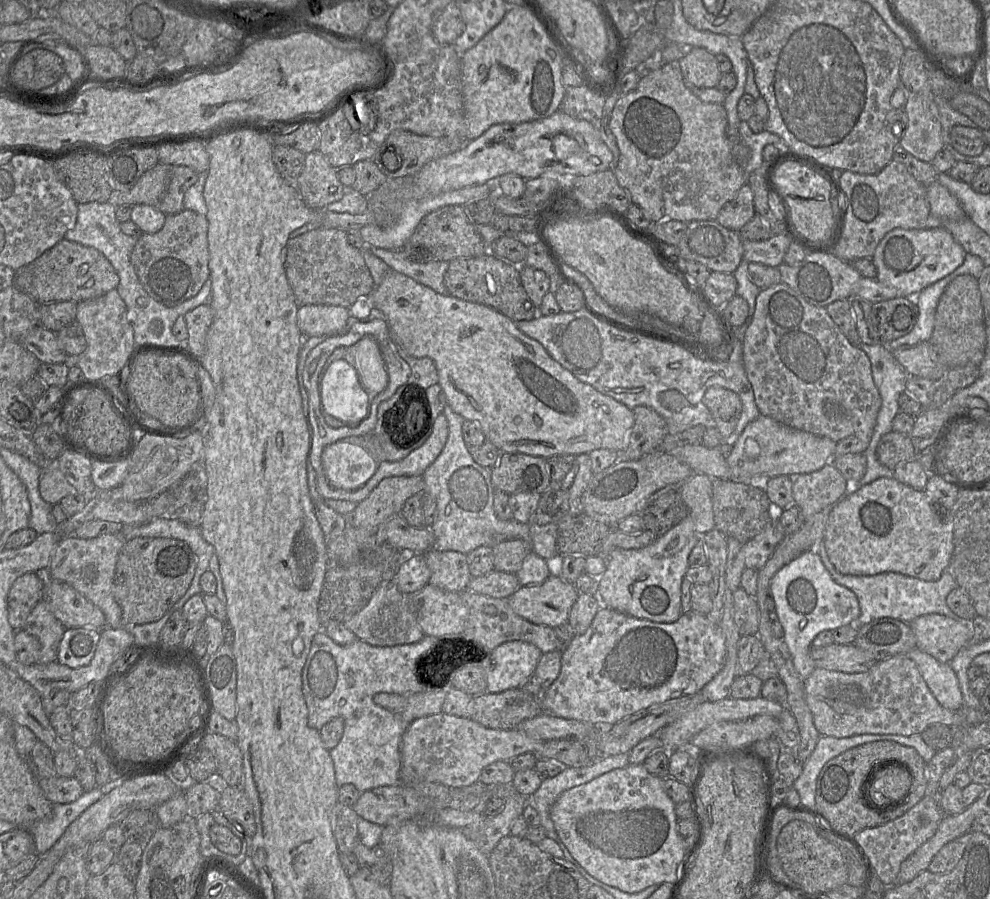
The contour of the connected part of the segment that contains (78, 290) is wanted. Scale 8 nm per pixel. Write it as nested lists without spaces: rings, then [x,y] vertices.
[[[66,239],[60,240],[30,264],[16,271],[29,271],[32,284],[28,289],[39,305],[61,301],[81,302],[117,289],[119,276],[110,261],[94,247]]]

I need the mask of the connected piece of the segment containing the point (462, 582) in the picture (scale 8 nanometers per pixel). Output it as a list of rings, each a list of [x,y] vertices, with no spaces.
[[[431,549],[424,553],[424,558],[431,573],[430,585],[447,592],[462,592],[468,589],[472,577],[465,554]]]

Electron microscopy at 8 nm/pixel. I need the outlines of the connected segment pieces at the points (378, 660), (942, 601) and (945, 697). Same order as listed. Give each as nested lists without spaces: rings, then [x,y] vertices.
[[[323,630],[314,636],[302,671],[302,690],[308,708],[309,727],[319,731],[334,718],[344,720],[341,740],[330,750],[338,789],[345,784],[353,784],[362,793],[380,786],[401,784],[401,746],[410,723],[375,703],[374,698],[380,693],[409,695],[425,692],[432,689],[426,684],[430,679],[438,682],[433,685],[435,688],[445,681],[449,684],[451,670],[440,679],[447,667],[441,671],[440,667],[435,668],[437,662],[451,653],[445,651],[434,657],[434,652],[441,647],[453,648],[451,652],[456,652],[454,650],[457,649],[466,651],[469,645],[443,643],[426,635],[417,643],[396,646],[373,646],[360,639],[339,645]]]
[[[824,540],[818,544],[818,552],[825,568],[833,580],[848,589],[856,596],[860,606],[860,616],[856,626],[863,626],[880,618],[892,618],[910,624],[916,618],[926,614],[941,614],[956,620],[964,620],[954,614],[946,604],[948,594],[958,587],[956,579],[945,570],[937,581],[924,581],[895,572],[884,572],[873,576],[850,576],[840,574],[830,562]]]
[[[918,648],[912,649],[907,656],[917,665],[929,690],[941,706],[948,710],[965,706],[957,675],[949,663],[940,662]]]

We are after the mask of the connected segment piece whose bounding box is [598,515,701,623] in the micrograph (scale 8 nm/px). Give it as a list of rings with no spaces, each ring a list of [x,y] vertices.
[[[688,515],[644,548],[614,550],[607,557],[606,571],[599,578],[598,597],[603,606],[654,622],[677,621],[682,614],[681,586],[689,568],[689,554],[700,538]]]

